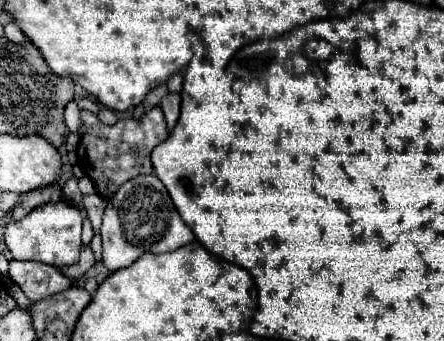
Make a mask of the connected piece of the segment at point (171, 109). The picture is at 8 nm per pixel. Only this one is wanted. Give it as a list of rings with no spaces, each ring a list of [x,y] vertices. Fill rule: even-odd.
[[[168,94],[168,96],[160,102],[160,108],[162,108],[162,112],[164,112],[168,130],[172,130],[172,126],[176,124],[176,120],[178,120],[178,116],[180,116],[180,96],[178,96],[178,94]]]

